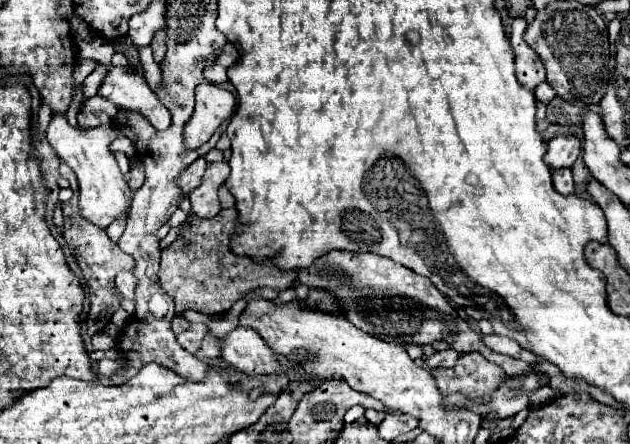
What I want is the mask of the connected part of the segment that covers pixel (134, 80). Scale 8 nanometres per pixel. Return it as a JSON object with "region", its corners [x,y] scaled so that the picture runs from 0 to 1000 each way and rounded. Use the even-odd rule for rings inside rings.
{"region":[[[171,146],[171,169],[156,196],[156,214],[190,245],[225,255],[251,295],[270,286],[270,250],[257,236],[248,209],[238,205],[229,169],[216,164],[210,151]]]}

